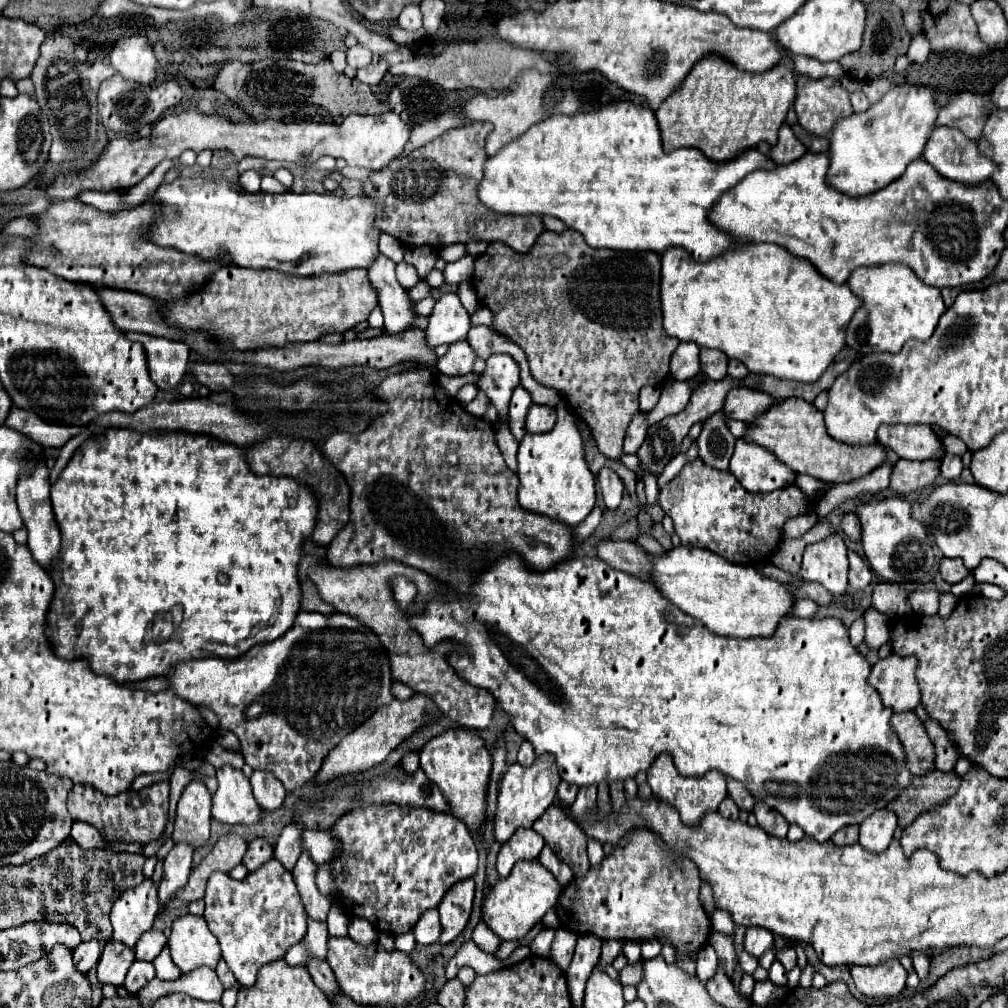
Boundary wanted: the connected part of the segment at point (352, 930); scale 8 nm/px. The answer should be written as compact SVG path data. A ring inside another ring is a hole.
M354 916L348 925L348 937L358 944L368 946L368 944L376 942L376 930L370 926L368 920Z

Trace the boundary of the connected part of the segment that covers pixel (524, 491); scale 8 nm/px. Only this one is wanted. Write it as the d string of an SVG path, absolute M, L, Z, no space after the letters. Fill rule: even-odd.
M560 406L558 422L550 432L538 434L538 436L526 434L522 438L520 448L518 448L518 478L520 478L518 500L520 500L520 506L524 510L538 512L538 514L548 516L548 518L562 522L566 526L578 526L594 510L594 506L596 506L596 478L586 464L584 442L582 442L580 432L574 426L574 416L568 410L564 412Z

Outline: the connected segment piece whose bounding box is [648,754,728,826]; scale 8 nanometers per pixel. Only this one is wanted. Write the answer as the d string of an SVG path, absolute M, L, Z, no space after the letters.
M662 754L654 760L654 764L648 770L648 784L658 800L662 800L678 810L678 814L686 826L696 826L708 812L714 812L720 806L720 802L728 796L726 776L722 772L708 772L702 778L684 778L674 768L670 756L662 756Z

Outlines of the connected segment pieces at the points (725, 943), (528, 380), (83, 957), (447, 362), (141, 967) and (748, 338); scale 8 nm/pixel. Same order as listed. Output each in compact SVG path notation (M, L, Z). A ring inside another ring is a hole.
M714 930L714 936L710 936L710 944L716 948L718 958L722 960L722 966L726 968L726 974L732 976L732 970L734 970L734 944L732 944L732 938L728 938L728 936Z
M523 352L523 369L520 369L520 385L524 386L530 394L532 394L532 402L534 404L548 404L548 406L556 406L560 402L558 392L544 388L531 375L527 358ZM525 358L525 359L524 359Z
M90 940L90 942L82 942L76 950L74 950L74 966L78 972L82 974L88 974L98 958L100 958L100 952L102 952L102 944L98 944L98 940Z
M462 340L462 342L454 342L448 352L438 360L438 370L442 374L448 376L462 376L462 374L470 374L476 362L476 352L472 350L472 346Z
M134 962L128 970L128 976L126 976L126 982L124 986L134 994L138 992L140 988L144 988L152 978L156 976L156 970L154 970L154 964L152 962Z
M750 244L732 252L724 252L722 256L716 256L708 262L696 262L688 252L682 248L668 248L668 252L662 252L662 314L664 314L664 328L670 332L670 336L676 336L678 340L690 340L698 346L706 348L718 348L728 358L736 358L746 364L746 368L754 374L768 374L784 380L798 380L798 382L814 382L822 376L822 372L834 362L836 354L846 346L846 328L856 314L856 310L862 306L862 300L848 288L848 284L834 284L826 276L822 276L814 266L798 256L792 256L786 248L778 244Z

